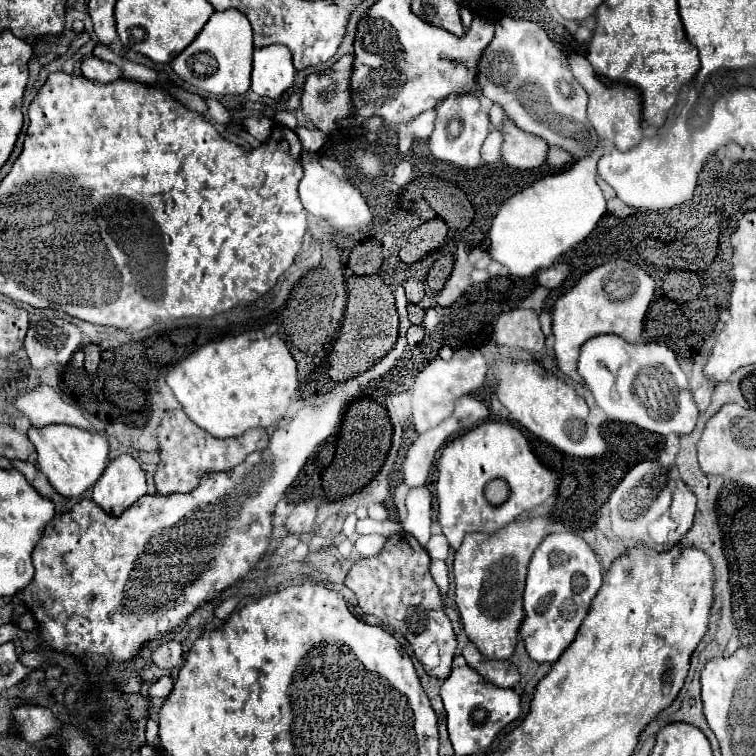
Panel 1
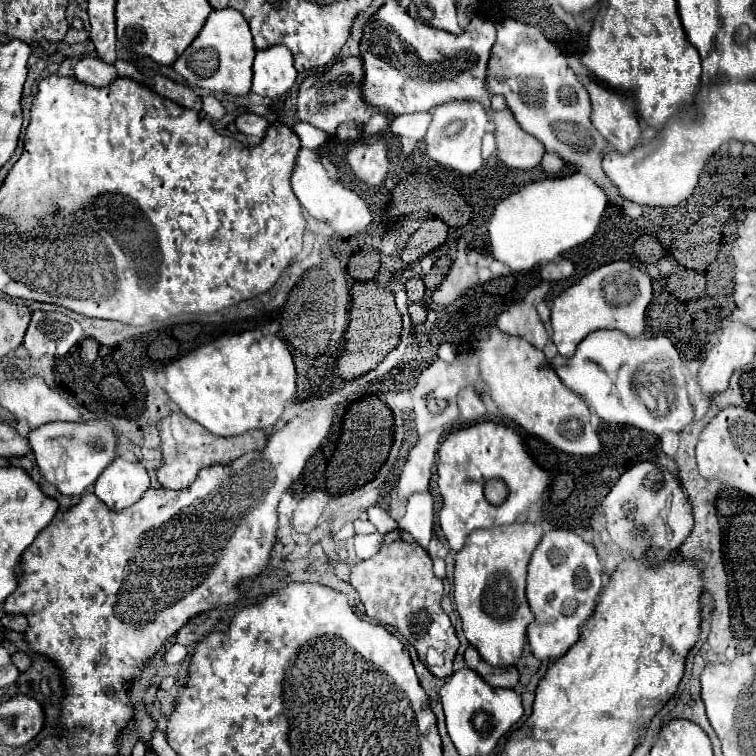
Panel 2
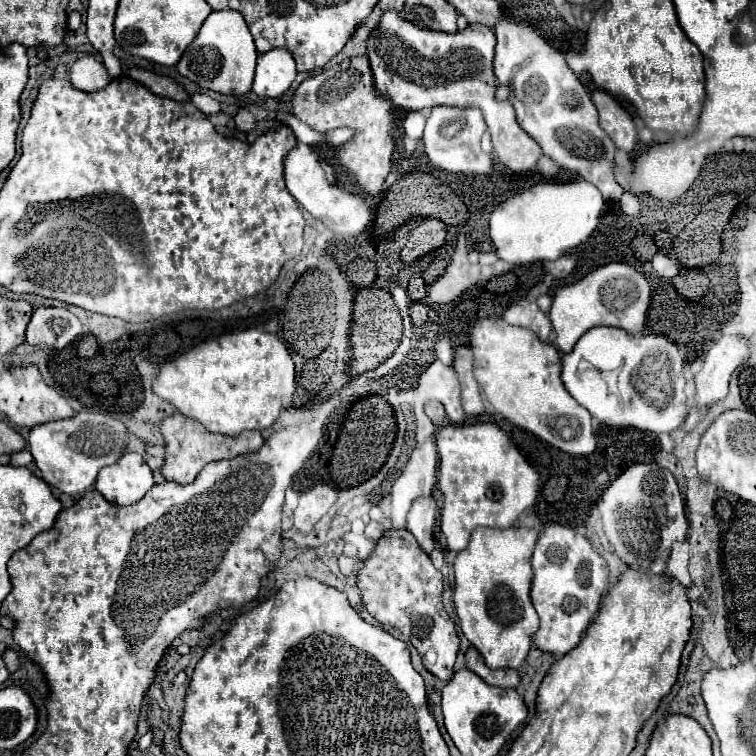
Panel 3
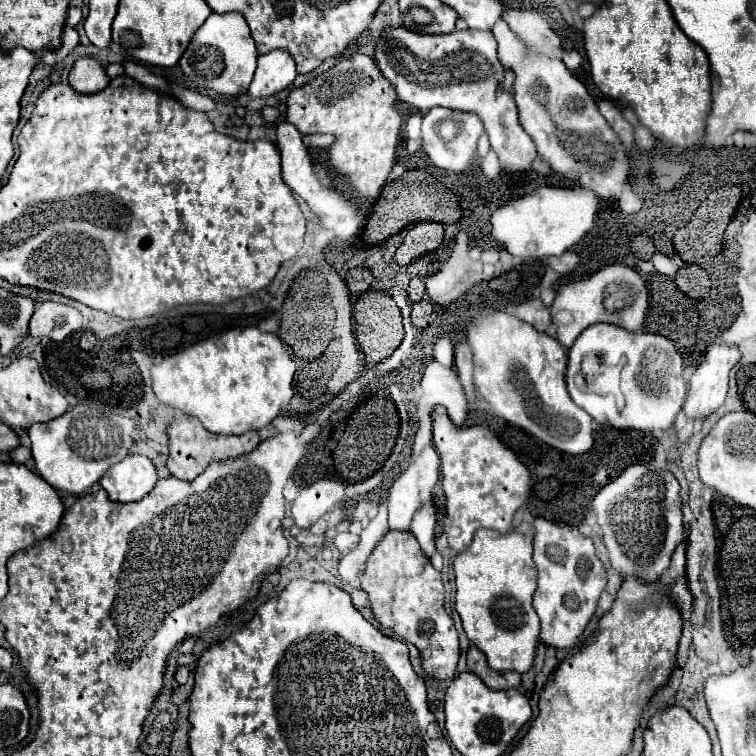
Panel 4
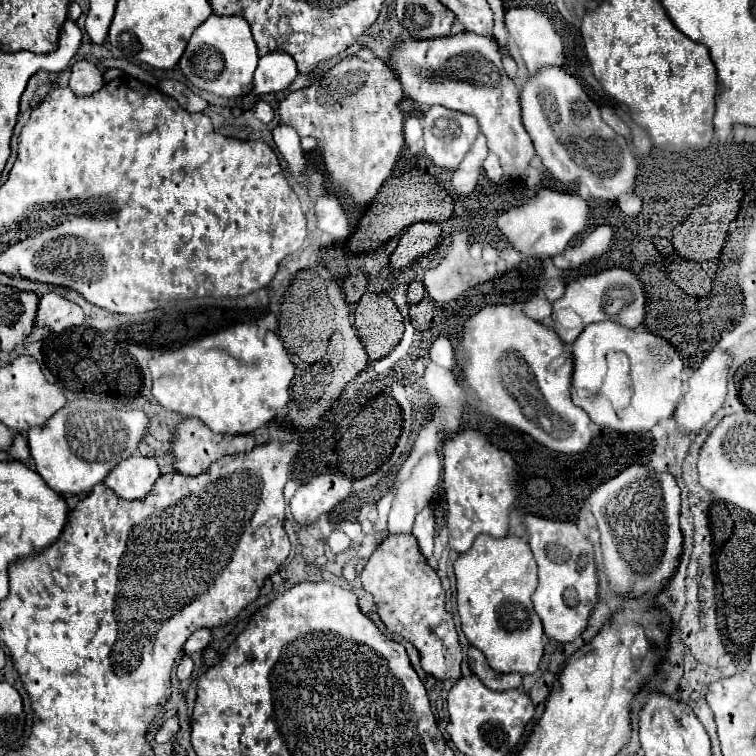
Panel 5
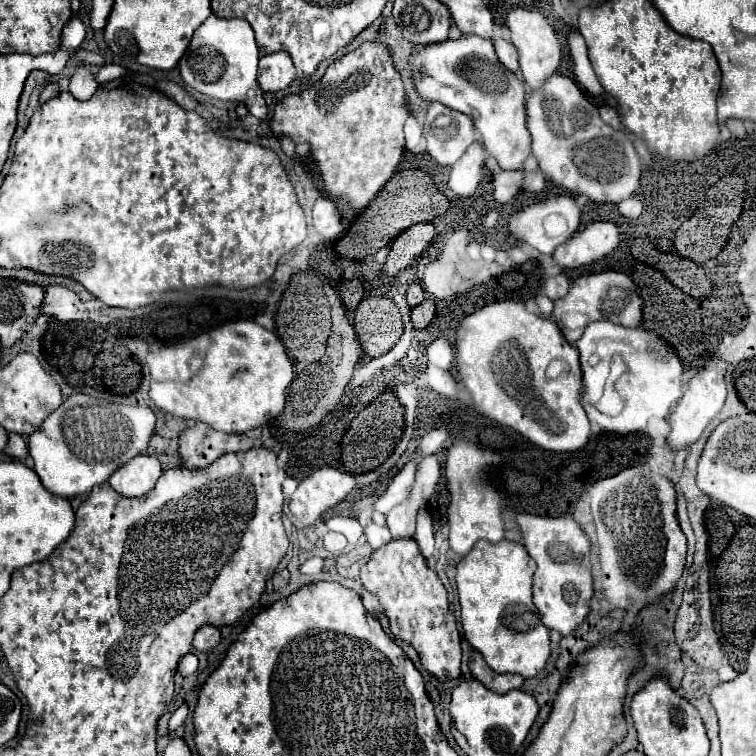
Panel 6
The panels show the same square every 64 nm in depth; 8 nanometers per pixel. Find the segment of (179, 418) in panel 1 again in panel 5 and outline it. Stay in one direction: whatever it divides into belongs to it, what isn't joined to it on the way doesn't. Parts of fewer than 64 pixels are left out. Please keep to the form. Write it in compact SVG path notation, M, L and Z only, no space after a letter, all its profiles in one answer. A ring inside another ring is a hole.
M184 418L174 432L174 470L184 476L196 476L198 472L204 472L212 462L216 462L222 456L228 454L240 454L240 452L250 452L256 446L256 440L252 434L246 436L230 436L230 434L214 434L204 422L198 418Z

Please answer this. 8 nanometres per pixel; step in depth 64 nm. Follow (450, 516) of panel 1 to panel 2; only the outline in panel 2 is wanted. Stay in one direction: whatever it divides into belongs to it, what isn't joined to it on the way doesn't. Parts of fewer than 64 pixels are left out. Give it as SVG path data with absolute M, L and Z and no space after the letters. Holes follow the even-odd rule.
M480 422L450 432L438 450L438 490L442 496L442 508L438 514L440 528L452 550L460 550L466 536L476 528L496 528L512 524L522 512L538 502L550 488L550 476L544 472L532 456L526 452L522 438L504 424ZM492 478L500 478L508 486L508 498L500 506L488 504L482 490Z

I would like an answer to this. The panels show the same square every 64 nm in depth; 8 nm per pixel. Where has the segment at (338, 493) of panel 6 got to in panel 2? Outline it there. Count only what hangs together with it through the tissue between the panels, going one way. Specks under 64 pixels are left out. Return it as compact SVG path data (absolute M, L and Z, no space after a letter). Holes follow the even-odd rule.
M314 490L312 494L308 494L306 498L302 498L294 510L292 516L292 526L296 532L304 532L308 534L310 530L314 530L326 502L330 500L330 496L322 490Z

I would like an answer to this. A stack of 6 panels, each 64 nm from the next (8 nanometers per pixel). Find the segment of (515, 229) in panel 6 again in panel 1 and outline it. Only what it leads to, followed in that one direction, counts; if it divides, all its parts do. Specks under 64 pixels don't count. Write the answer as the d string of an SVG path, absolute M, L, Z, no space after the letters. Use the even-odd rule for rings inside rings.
M598 140L596 148L592 150L590 156L580 158L576 164L572 164L568 170L564 170L560 174L552 174L552 176L538 180L536 184L518 192L506 204L502 204L500 214L496 214L492 228L490 228L490 258L500 262L502 266L506 266L512 276L528 278L528 276L536 274L538 270L550 268L564 252L568 252L572 246L582 242L582 238L586 238L594 230L594 226L606 212L604 194L602 194L600 186L596 184L596 162L600 160L602 154L604 154L604 146Z

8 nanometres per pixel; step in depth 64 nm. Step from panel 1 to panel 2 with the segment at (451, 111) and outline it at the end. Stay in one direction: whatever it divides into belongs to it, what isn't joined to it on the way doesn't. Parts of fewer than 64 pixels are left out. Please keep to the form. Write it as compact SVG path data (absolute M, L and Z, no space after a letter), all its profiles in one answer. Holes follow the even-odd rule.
M450 100L434 108L434 118L426 134L426 152L432 160L438 164L444 164L446 168L452 168L460 174L472 174L482 168L484 160L480 156L480 144L482 136L488 128L488 114L482 108L480 102L468 102L468 100ZM456 116L456 128L452 128Z

